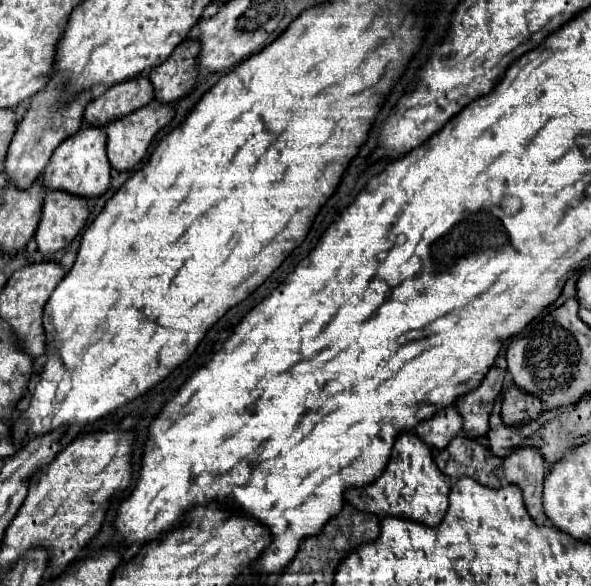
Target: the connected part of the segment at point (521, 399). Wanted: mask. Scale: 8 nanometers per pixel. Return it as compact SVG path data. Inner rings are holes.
M516 385L504 391L504 397L502 397L504 423L514 425L514 423L522 423L528 419L536 419L540 411L542 411L542 401L536 399L536 395L530 395Z

